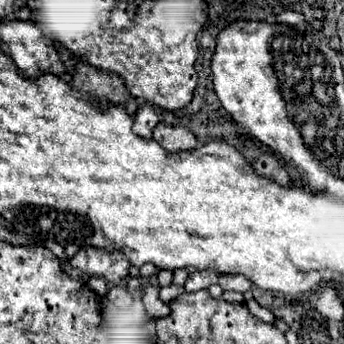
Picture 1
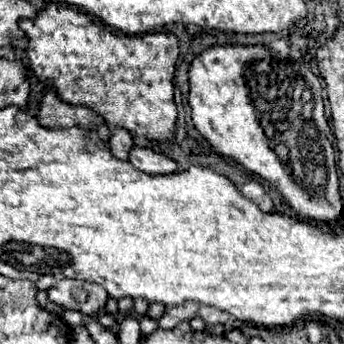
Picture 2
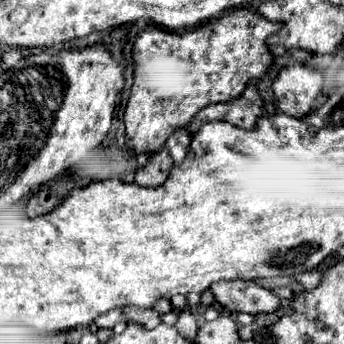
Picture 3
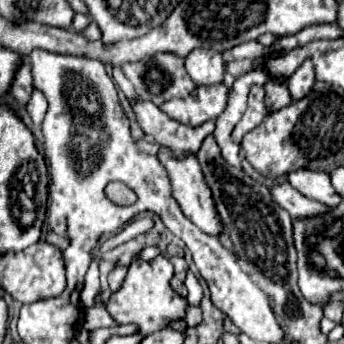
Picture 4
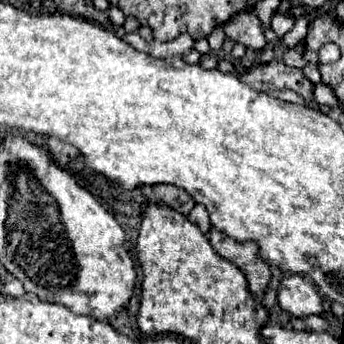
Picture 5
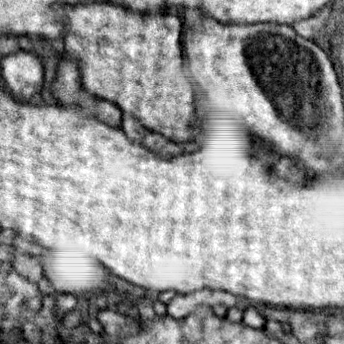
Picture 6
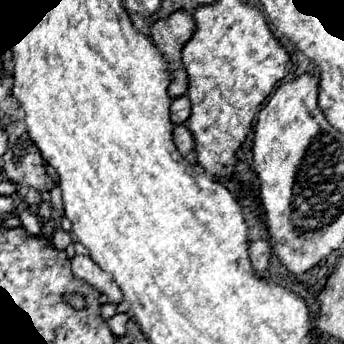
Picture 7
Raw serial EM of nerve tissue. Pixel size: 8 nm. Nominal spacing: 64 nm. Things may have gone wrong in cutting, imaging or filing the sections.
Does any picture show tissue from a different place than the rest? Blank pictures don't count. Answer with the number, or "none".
4

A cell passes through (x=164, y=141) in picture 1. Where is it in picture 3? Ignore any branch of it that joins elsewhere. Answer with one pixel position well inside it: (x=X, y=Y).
(x=160, y=166)

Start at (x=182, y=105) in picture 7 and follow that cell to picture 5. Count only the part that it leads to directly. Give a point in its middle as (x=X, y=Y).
(x=197, y=215)

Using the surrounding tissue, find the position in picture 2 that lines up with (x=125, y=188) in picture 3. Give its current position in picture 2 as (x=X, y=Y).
(x=184, y=173)

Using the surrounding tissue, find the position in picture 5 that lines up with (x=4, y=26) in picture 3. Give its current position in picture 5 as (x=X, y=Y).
(x=13, y=323)

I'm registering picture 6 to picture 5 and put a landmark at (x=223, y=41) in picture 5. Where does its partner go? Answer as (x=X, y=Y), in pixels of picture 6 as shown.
(x=140, y=317)

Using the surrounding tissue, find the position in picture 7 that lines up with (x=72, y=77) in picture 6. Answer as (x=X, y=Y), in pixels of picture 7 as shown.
(x=178, y=32)

